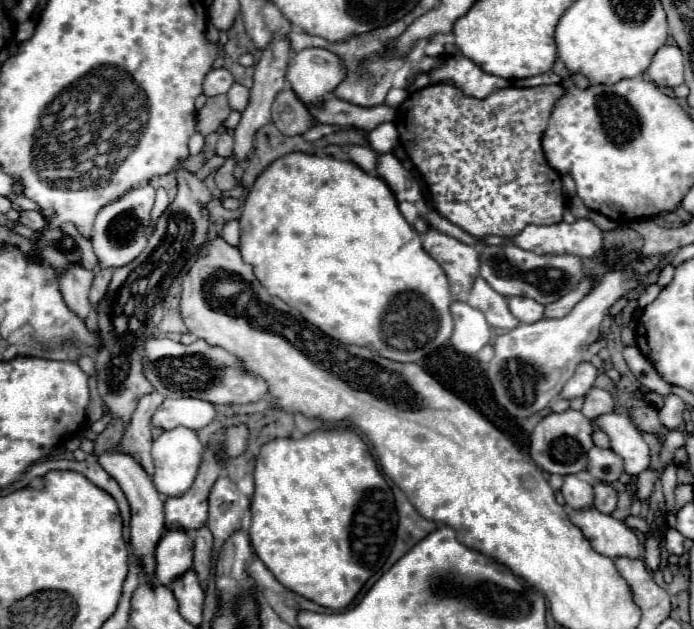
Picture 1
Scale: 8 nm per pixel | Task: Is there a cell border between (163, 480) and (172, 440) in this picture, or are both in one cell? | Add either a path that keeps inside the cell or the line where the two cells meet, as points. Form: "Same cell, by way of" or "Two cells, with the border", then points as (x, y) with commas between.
Same cell, by way of (167, 463)

